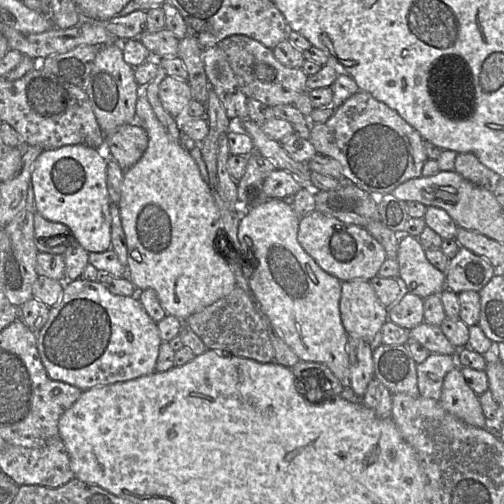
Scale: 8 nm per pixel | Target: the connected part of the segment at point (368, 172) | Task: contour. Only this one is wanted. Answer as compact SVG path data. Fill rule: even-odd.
M358 91L345 100L324 123L311 124L308 140L318 154L329 156L340 163L343 177L377 198L391 194L396 187L409 179L422 176L423 165L428 159L421 135L395 110L365 91Z

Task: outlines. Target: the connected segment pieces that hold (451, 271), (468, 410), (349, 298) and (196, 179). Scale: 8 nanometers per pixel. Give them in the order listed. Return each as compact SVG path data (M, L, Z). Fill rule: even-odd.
M460 247L457 254L449 260L446 276L446 288L459 294L464 291L479 292L498 270L484 257Z
M455 366L446 374L438 402L463 422L478 428L487 428L487 419L479 396L466 383L460 366Z
M369 281L342 282L339 308L341 321L348 336L358 337L373 346L379 343L381 328L388 321L388 308L380 302Z
M145 89L140 90L137 98L136 122L147 132L148 146L140 160L124 170L118 203L126 238L127 277L138 291L153 289L166 314L184 321L190 315L229 295L236 287L235 275L224 256L226 249L219 242L215 247L216 233L223 242L228 242L228 239L223 236L221 217L212 189L202 178L191 154L182 148L180 142L170 140L153 112Z

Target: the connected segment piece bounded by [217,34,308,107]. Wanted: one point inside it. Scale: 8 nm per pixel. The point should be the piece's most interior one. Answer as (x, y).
(260, 76)

